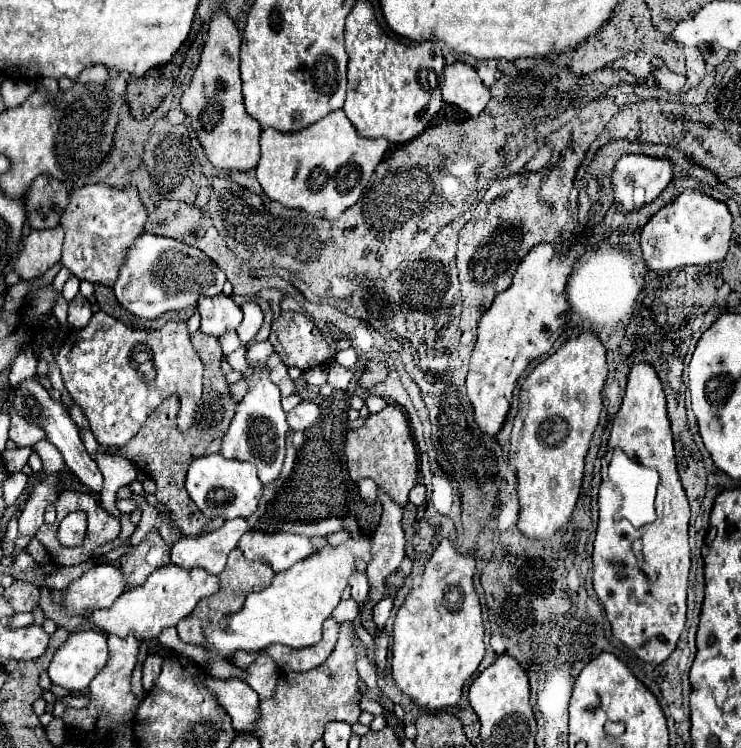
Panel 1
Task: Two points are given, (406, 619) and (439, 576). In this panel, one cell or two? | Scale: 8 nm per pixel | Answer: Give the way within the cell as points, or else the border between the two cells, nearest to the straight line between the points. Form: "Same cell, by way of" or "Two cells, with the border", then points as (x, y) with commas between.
Same cell, by way of (412, 618)

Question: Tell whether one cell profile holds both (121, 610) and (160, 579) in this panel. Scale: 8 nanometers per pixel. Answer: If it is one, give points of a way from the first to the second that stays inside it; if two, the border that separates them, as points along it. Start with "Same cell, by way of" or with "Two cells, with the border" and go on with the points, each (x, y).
Same cell, by way of (142, 596)

